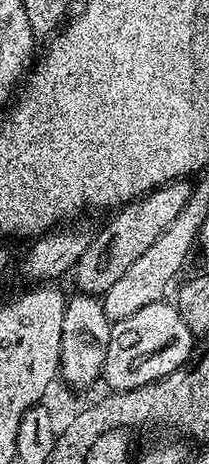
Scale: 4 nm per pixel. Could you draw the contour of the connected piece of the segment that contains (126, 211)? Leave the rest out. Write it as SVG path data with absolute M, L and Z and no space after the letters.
M189 181L170 182L167 186L159 186L151 194L146 194L135 202L121 207L111 217L115 218L99 234L97 231L91 237L88 248L84 248L84 256L80 256L80 260L76 260L72 269L75 286L73 289L80 294L95 296L106 294L108 288L112 288L112 284L116 284L116 280L120 280L120 276L124 276L124 272L128 272L128 268L132 268L132 263L139 256L144 256L144 252L148 248L152 248L152 244L156 244L156 240L160 240L160 236L164 236L168 224L172 224L172 220L176 220L176 216L180 216L180 210L184 208L184 204L190 198L191 189Z

